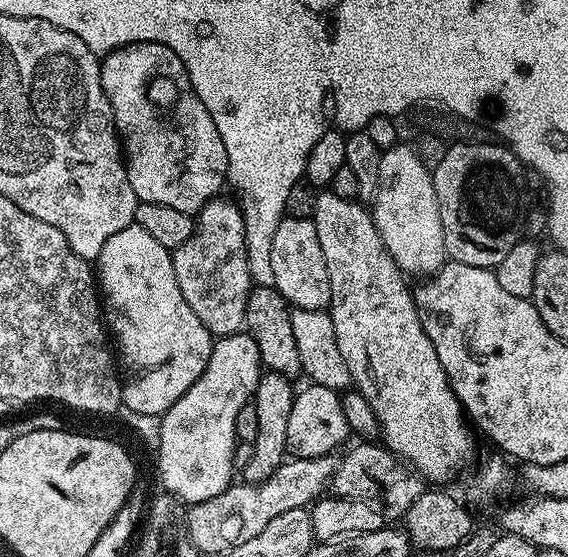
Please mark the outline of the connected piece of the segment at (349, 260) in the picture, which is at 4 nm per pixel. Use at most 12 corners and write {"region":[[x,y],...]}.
{"region":[[359,200],[310,220],[351,384],[432,483],[476,457],[416,299]]}

